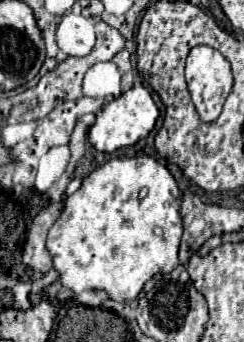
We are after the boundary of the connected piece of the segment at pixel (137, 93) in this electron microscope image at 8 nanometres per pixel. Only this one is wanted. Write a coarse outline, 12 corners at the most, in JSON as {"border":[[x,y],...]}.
{"border":[[135,84],[105,104],[89,128],[99,152],[147,138],[159,110]]}

